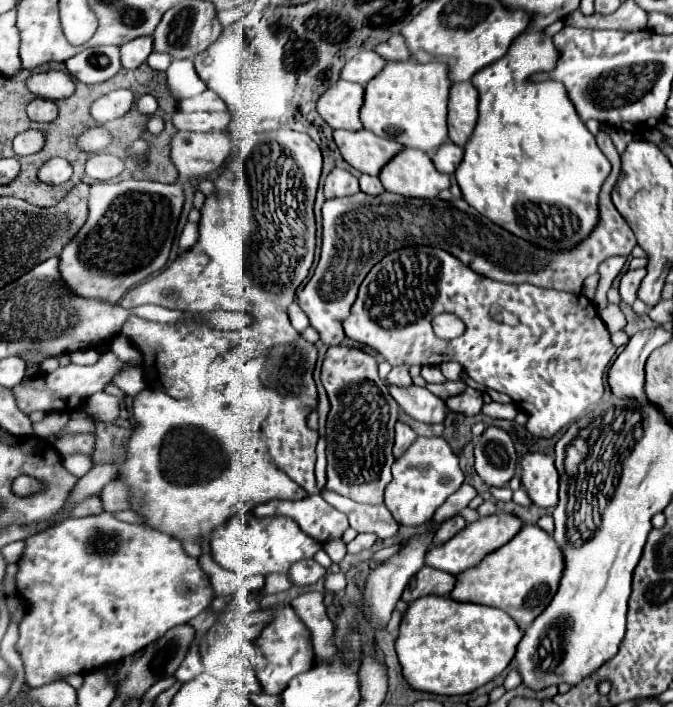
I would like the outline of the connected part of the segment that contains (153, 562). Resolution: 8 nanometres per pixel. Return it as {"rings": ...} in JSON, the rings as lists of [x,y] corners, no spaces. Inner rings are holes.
{"rings":[[[102,512],[102,514],[86,516],[86,518],[68,518],[68,520],[62,520],[60,524],[56,524],[56,526],[44,530],[44,532],[38,532],[38,534],[30,536],[26,540],[26,550],[24,550],[22,558],[18,560],[18,576],[16,578],[18,578],[18,592],[28,602],[26,616],[20,620],[20,640],[16,644],[16,650],[20,652],[22,662],[24,662],[26,682],[32,688],[50,684],[54,680],[64,680],[68,674],[82,674],[82,672],[96,670],[100,666],[116,664],[122,658],[132,656],[138,650],[146,648],[150,642],[158,640],[166,630],[192,620],[194,616],[198,616],[214,600],[214,592],[212,592],[212,586],[210,586],[210,580],[208,580],[206,572],[200,568],[196,558],[192,558],[184,552],[180,540],[176,540],[168,534],[162,534],[154,528],[148,528],[146,524],[120,522],[110,512]]]}

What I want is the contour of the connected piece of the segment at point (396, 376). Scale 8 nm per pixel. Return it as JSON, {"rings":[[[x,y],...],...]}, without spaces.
{"rings":[[[402,364],[402,366],[392,368],[392,372],[388,374],[388,378],[386,378],[386,380],[388,380],[388,382],[392,382],[392,384],[398,384],[398,386],[410,386],[410,384],[412,384],[410,366],[408,366],[408,364]]]}

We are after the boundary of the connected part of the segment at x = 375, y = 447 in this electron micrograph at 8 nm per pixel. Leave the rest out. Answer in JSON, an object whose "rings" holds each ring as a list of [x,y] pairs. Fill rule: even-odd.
{"rings":[[[332,346],[326,352],[322,364],[322,384],[330,398],[330,414],[326,422],[326,456],[328,456],[328,470],[326,470],[326,488],[342,494],[354,502],[362,504],[382,504],[384,490],[392,480],[392,446],[394,446],[394,426],[398,420],[398,404],[388,394],[384,380],[378,376],[378,360],[358,348],[352,346]]]}

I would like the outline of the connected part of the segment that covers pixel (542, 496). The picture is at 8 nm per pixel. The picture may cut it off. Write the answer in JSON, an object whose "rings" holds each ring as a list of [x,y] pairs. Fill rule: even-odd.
{"rings":[[[538,452],[526,454],[522,458],[522,486],[536,506],[554,508],[558,504],[558,472],[554,458]]]}

